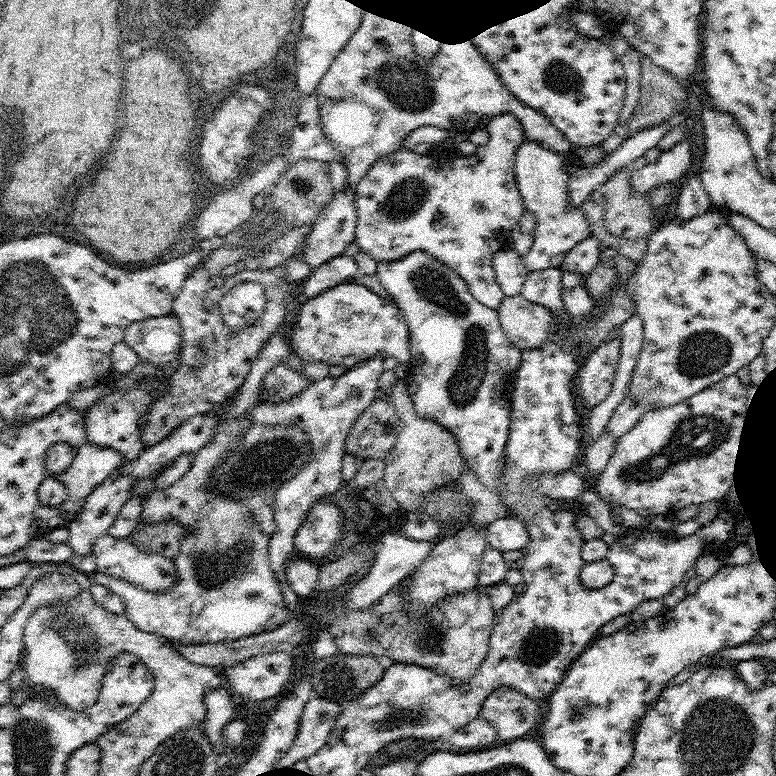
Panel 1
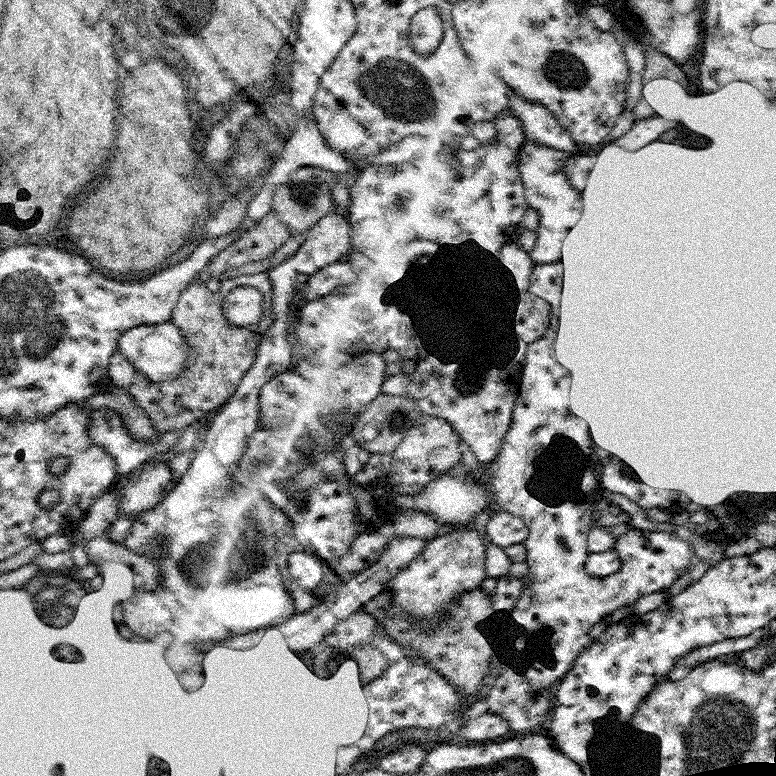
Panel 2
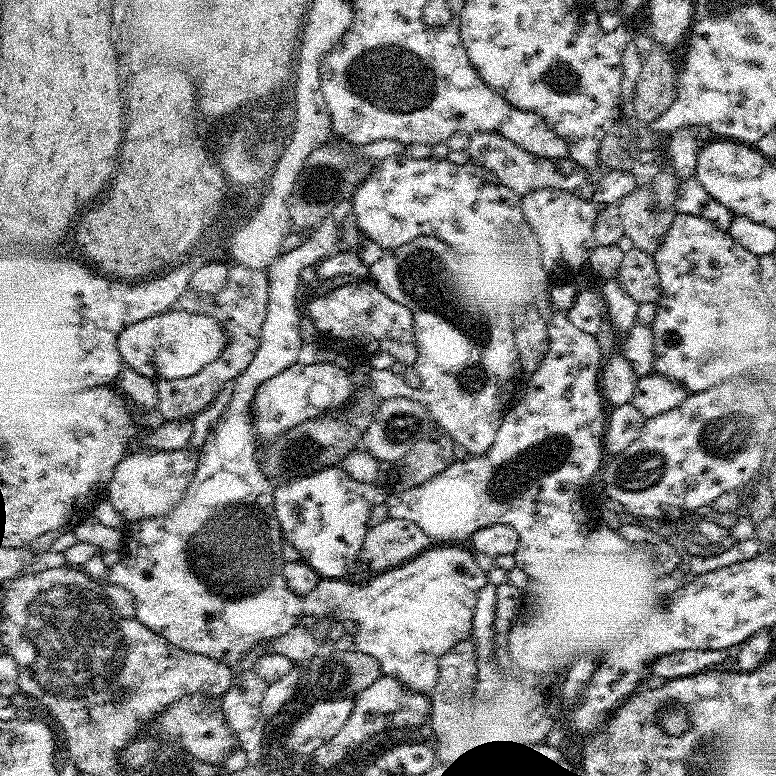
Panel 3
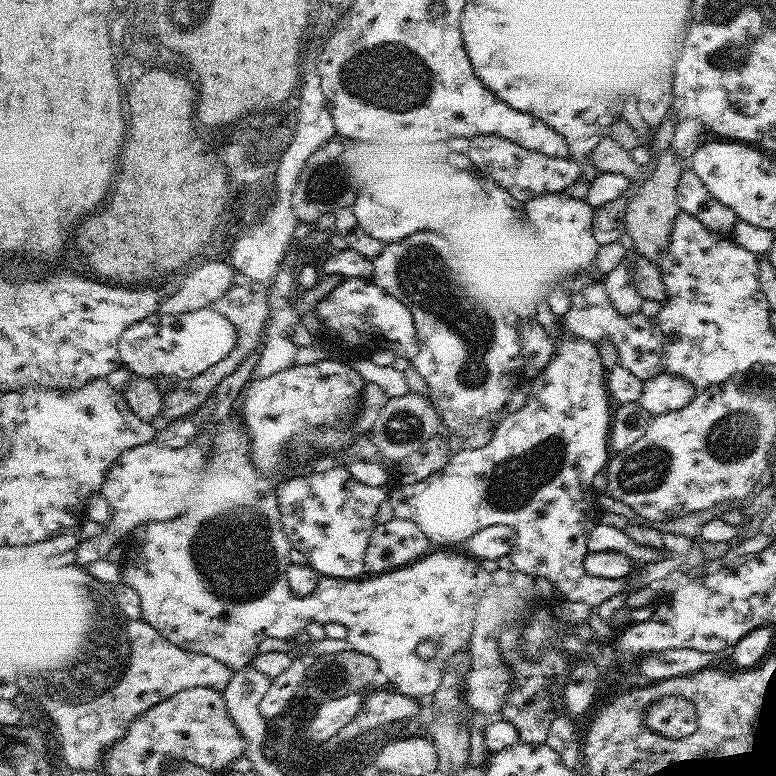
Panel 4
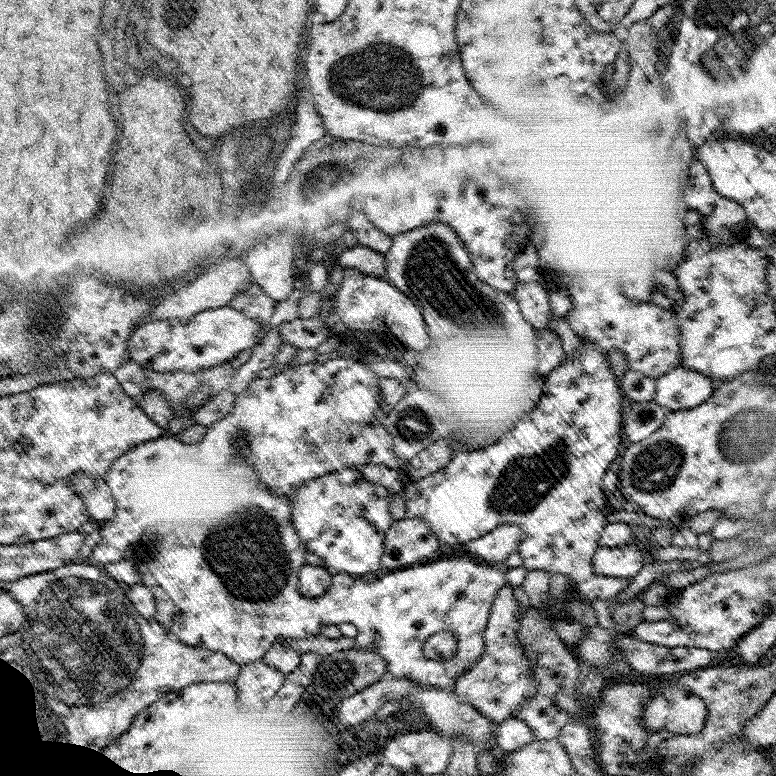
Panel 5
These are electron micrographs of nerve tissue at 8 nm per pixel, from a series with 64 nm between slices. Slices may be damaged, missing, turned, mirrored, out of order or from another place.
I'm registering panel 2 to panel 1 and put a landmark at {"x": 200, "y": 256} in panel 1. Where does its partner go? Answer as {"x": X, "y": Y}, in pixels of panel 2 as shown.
{"x": 196, "y": 263}

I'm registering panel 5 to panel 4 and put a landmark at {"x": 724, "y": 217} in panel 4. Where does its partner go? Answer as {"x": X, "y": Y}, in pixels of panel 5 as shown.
{"x": 733, "y": 215}

